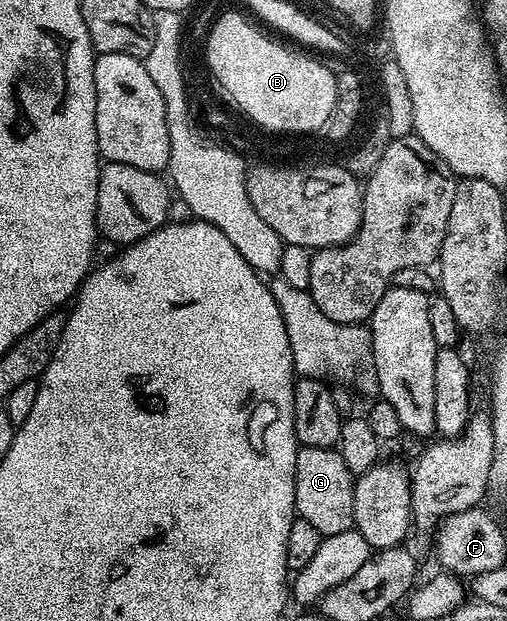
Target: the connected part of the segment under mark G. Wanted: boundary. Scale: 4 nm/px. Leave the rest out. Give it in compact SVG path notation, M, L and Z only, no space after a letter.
M301 446L295 464L295 514L319 528L322 536L354 529L353 484L355 476L343 464L343 456L332 446Z

